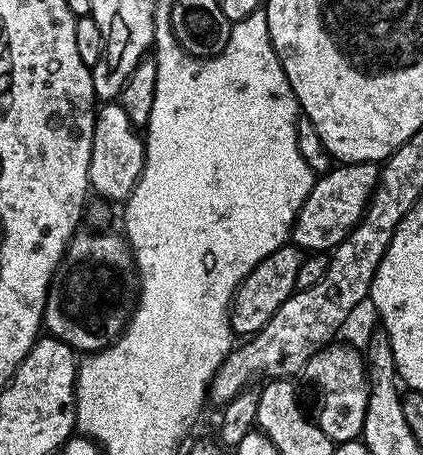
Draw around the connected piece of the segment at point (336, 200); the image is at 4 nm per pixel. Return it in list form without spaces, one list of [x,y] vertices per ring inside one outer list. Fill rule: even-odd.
[[[345,163],[332,166],[325,175],[318,176],[311,186],[309,197],[299,210],[291,226],[290,242],[304,253],[330,253],[362,219],[371,194],[379,184],[379,163]]]

